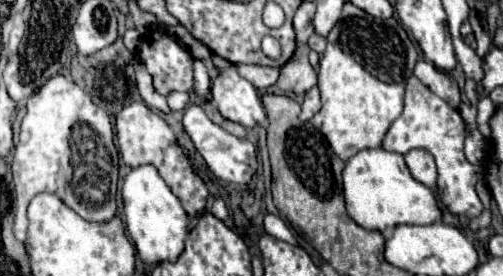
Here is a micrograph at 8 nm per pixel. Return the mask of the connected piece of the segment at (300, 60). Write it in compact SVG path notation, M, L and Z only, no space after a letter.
M294 52L294 56L282 66L276 86L284 92L304 94L316 86L316 70L308 62L308 52Z

